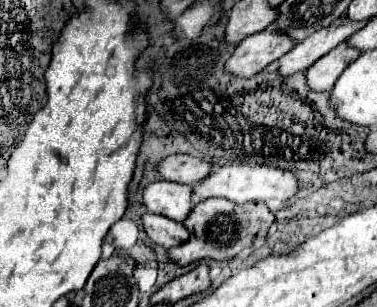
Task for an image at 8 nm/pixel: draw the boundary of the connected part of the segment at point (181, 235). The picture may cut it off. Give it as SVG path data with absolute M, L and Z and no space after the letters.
M146 213L142 217L142 223L144 223L144 229L146 229L150 241L154 241L156 245L162 245L166 249L178 247L190 239L190 231L182 223L170 221L168 217L162 217L162 215Z

